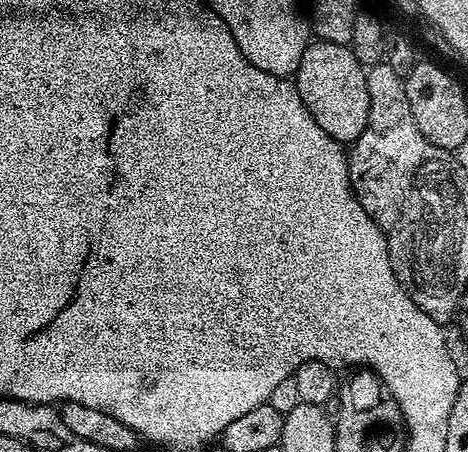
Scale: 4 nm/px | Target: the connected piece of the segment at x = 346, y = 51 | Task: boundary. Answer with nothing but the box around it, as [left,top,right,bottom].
[294,40,370,146]

